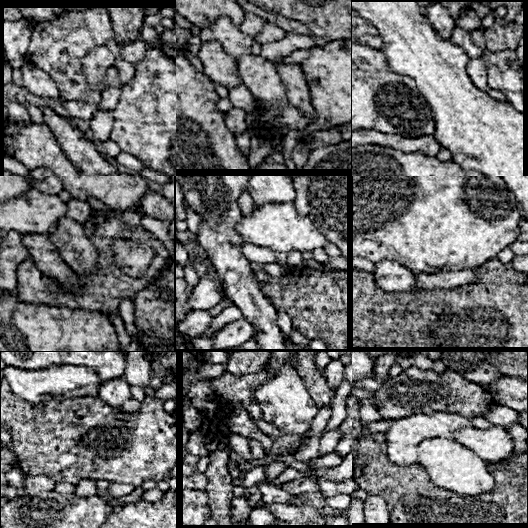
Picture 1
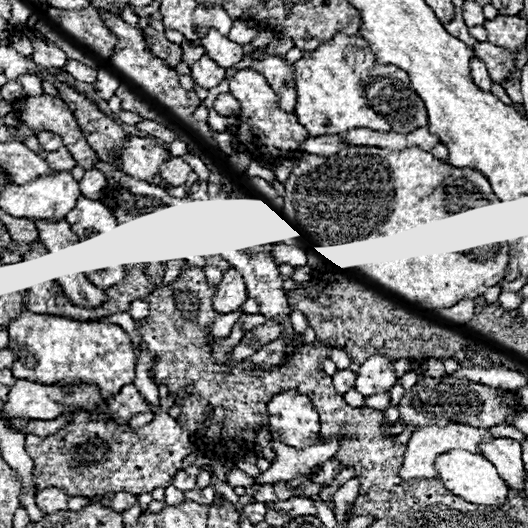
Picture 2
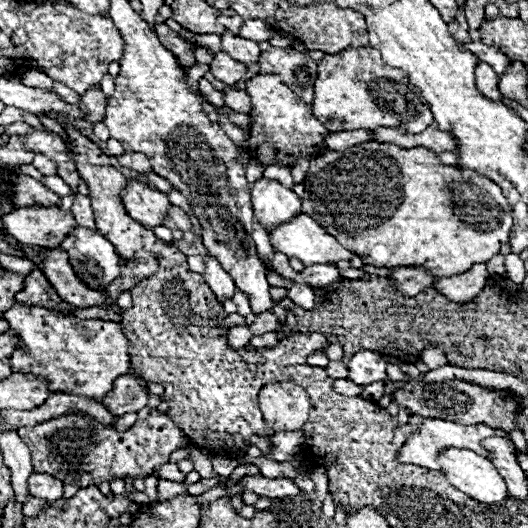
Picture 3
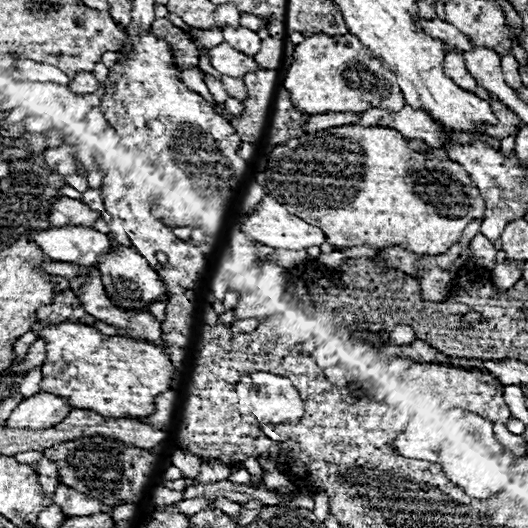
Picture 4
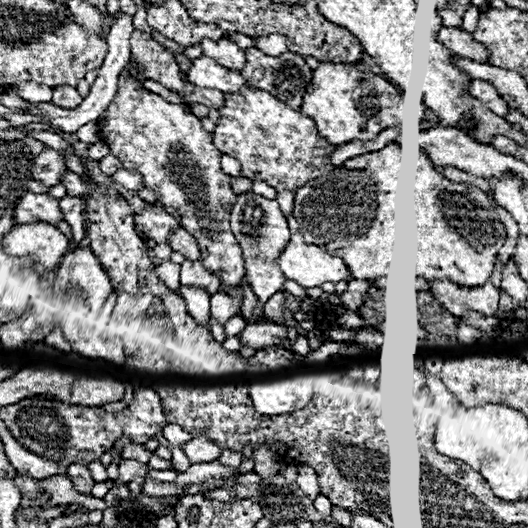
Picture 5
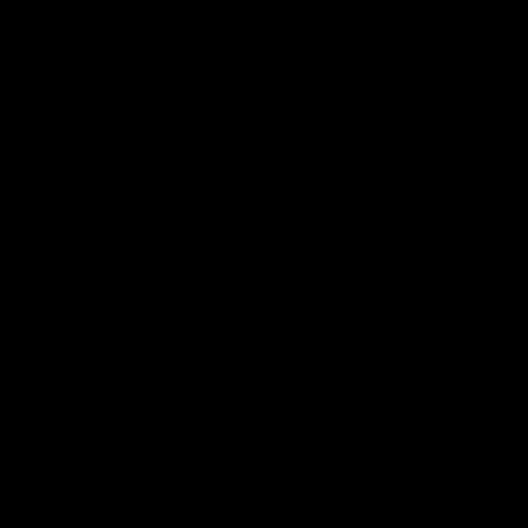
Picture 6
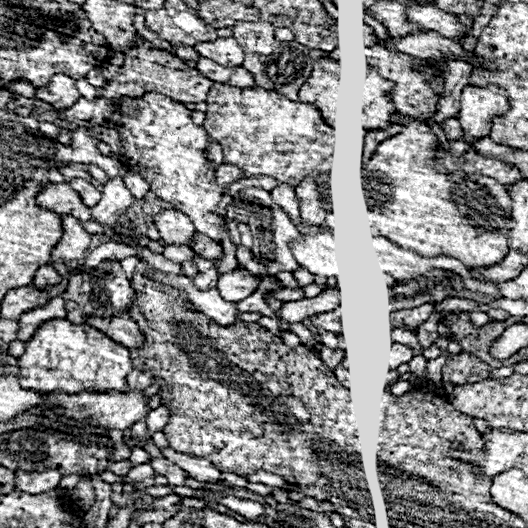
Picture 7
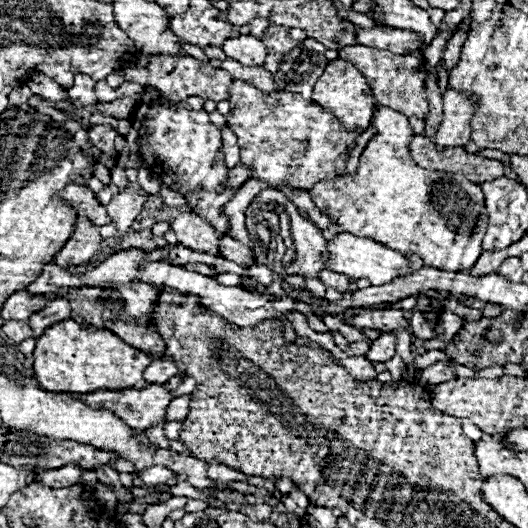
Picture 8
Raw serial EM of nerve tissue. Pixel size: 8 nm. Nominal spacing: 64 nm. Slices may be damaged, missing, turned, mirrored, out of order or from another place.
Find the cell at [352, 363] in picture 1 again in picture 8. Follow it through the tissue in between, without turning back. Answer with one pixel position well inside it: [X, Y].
[383, 350]

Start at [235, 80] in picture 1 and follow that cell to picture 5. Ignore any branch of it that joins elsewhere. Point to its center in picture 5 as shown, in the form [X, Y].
[205, 74]

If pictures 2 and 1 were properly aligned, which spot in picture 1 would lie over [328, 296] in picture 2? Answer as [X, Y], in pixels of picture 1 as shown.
[309, 296]

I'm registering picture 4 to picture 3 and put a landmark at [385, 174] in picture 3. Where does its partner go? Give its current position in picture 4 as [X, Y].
[353, 157]

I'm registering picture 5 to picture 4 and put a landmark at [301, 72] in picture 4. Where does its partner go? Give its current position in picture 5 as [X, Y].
[317, 99]

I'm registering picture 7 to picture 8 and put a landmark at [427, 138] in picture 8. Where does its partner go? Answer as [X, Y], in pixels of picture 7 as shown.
[444, 137]

